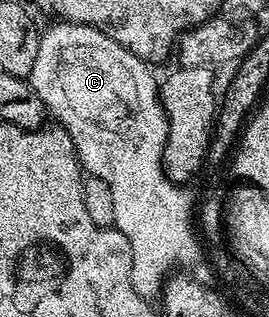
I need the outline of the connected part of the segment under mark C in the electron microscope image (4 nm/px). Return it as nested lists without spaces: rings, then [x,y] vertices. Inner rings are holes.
[[[63,19],[55,22],[47,30],[46,28],[40,34],[38,43],[38,55],[34,58],[34,67],[30,78],[30,86],[36,93],[38,99],[44,104],[45,110],[57,117],[59,128],[65,129],[70,135],[70,139],[76,148],[76,155],[80,159],[83,172],[89,177],[103,179],[106,187],[110,187],[110,196],[114,198],[114,219],[116,220],[114,228],[122,231],[130,243],[132,252],[132,266],[130,267],[130,283],[138,295],[149,299],[159,298],[161,296],[164,283],[173,272],[171,270],[175,265],[180,265],[183,261],[188,261],[196,253],[196,237],[192,234],[192,197],[187,193],[187,188],[181,187],[177,182],[169,180],[164,173],[164,148],[166,147],[166,135],[168,134],[168,120],[164,114],[164,108],[160,102],[160,90],[158,88],[158,77],[152,74],[153,66],[144,61],[141,57],[135,57],[134,54],[126,47],[114,43],[102,31],[98,31],[89,25],[76,25],[73,21]]]

